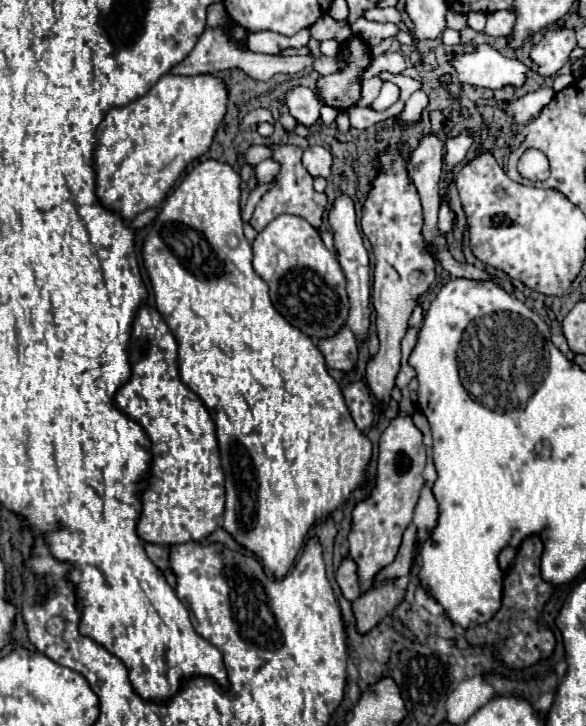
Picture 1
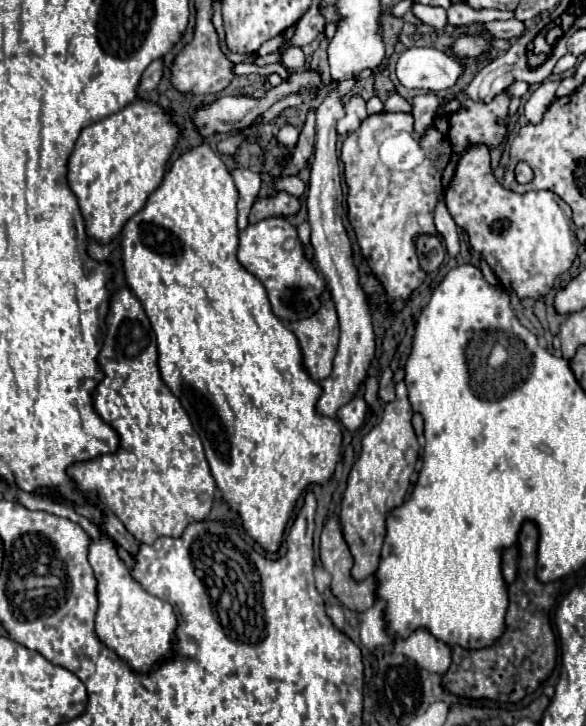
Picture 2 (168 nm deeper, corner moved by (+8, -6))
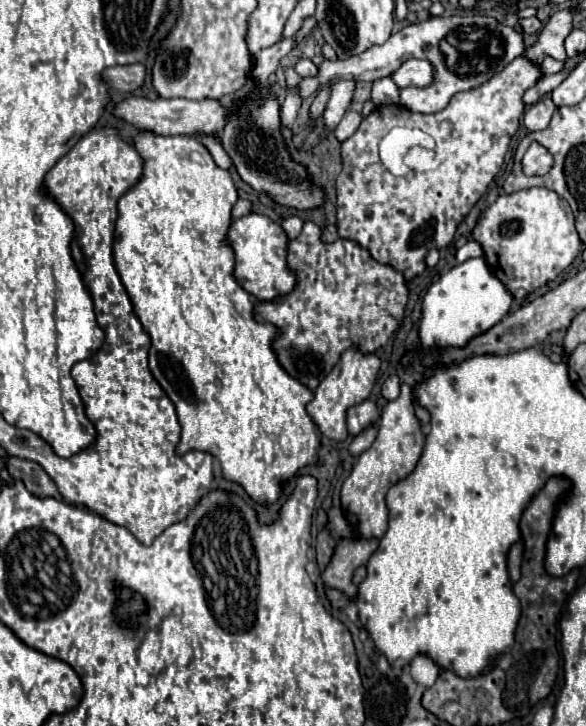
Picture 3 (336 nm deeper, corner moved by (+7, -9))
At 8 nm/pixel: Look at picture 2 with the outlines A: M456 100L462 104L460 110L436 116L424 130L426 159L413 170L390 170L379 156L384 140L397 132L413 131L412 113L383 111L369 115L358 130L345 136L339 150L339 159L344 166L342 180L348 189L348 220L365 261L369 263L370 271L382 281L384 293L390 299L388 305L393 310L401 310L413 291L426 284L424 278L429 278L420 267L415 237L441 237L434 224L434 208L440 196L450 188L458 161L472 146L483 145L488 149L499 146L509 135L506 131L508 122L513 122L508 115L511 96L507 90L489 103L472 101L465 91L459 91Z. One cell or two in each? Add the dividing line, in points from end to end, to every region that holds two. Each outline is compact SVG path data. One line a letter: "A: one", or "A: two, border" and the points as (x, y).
A: one

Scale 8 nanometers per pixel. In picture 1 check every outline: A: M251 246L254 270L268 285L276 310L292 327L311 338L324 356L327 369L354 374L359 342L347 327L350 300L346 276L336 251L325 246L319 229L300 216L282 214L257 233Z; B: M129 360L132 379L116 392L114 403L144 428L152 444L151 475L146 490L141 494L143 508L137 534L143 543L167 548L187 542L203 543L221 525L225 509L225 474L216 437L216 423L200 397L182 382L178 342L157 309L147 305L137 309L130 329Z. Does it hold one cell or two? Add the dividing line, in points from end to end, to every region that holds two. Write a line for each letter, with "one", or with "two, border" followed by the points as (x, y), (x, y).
A: two, border (346, 326), (344, 325), (330, 337), (324, 338), (318, 345)
B: one

